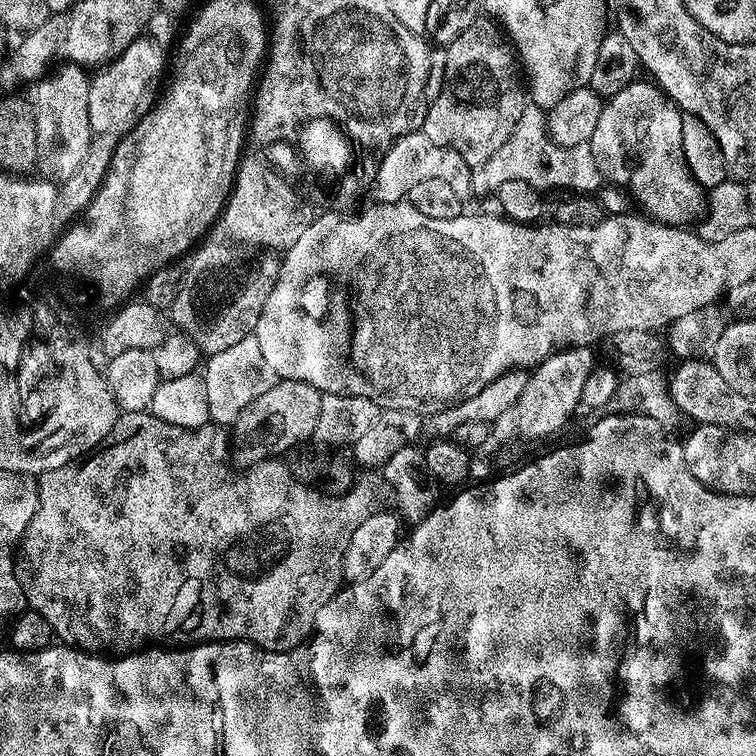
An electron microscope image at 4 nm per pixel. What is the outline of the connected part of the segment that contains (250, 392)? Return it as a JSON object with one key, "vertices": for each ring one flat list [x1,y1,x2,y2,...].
{"vertices":[[255,335,242,338,242,342,230,346,230,350,208,356,202,368,202,377,209,402,209,421,225,426,235,424,238,414,242,414,242,410,246,410,246,406,250,406,258,394,266,394,266,390,270,390,270,386,274,386,278,379,274,370,266,366,266,358,262,358]]}

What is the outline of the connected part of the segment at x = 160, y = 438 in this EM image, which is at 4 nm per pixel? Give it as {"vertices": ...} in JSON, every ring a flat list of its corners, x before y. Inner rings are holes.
{"vertices":[[148,410,143,412,120,412,116,417,112,431,109,432,95,448,85,452,83,456,71,460,66,466,58,466,54,470,43,472,43,474,38,477,38,483,36,484,37,506,34,510,34,518,30,518,30,526,24,531,24,537,20,540,20,542,26,542,26,544,16,545,16,551,14,553,15,572,18,585,22,588,25,605,27,605,31,611,42,614,42,618,46,618,46,622,50,622,55,639,59,641,61,645,93,654,128,654,133,650,140,650,148,645,195,646,198,644,211,644,213,642,223,642,226,640,245,640,246,643,254,645,255,648,265,648,267,652,288,652,291,648,298,647,299,644,304,643,305,640,311,637,316,626,316,615,322,610,322,606,326,606,326,602,330,602,330,598,336,596,337,592,340,591,342,585,345,583,344,555,346,554,346,546,350,546,350,537,354,535,354,530,358,530,358,525,360,525,365,518,370,518,370,514,378,514,385,507,384,492,386,496,386,485,384,479,380,474,364,474,364,477,362,477,361,480,359,477,359,479,353,483,352,489,344,493,343,496,330,496,327,491,321,490,319,487,317,487,318,489,308,488,312,486,294,478,293,469,289,467,289,465,287,468,287,466,283,464,285,462,283,459,273,458,251,465,251,467,245,471,248,473,246,473,245,476,238,477,237,480,224,480,224,468,216,461,215,430,217,431,217,429,212,426,184,429,182,426,170,425,152,415],[48,512,52,512,52,548,46,548,46,546,38,546,38,548,36,548,36,546,30,544,30,542,36,542,36,540,34,540,34,538,36,538,36,524,38,524,38,518,42,520,42,516,48,516]]}

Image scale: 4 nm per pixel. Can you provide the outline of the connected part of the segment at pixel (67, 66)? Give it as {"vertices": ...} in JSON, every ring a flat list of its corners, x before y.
{"vertices":[[71,62,59,65,56,73,53,71,47,78,35,83,36,104,34,100,34,134,36,135,36,163,35,171,43,179,53,182,63,182,74,174,82,158,86,158,86,150,90,150,90,142,94,135,92,128,88,125,88,85,89,75,83,67]]}

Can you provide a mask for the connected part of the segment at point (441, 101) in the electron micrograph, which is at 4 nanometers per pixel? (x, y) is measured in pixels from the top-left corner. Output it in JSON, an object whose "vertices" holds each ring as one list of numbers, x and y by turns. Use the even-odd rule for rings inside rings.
{"vertices":[[477,15,476,20,470,22,470,26,466,26,458,38,454,38,454,42,446,45,445,78,441,92,438,98,430,101,424,114,422,131,429,142,458,150,458,154,462,154,462,158,466,158,466,162,473,166,482,166,508,141,526,106,526,92,521,77,520,80,516,77,517,65,513,53,504,52,507,48,510,48,510,44,500,25,487,15]]}

